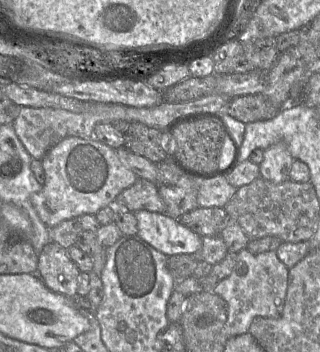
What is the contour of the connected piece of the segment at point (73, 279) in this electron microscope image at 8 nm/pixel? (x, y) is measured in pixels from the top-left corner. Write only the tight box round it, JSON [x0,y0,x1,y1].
[37,241,80,298]

